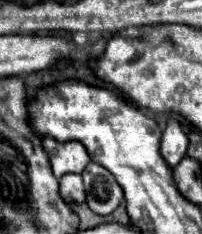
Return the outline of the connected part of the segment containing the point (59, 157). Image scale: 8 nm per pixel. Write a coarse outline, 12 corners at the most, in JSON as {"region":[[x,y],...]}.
{"region":[[44,137],[58,179],[82,173],[90,157],[80,141],[58,143]]}

